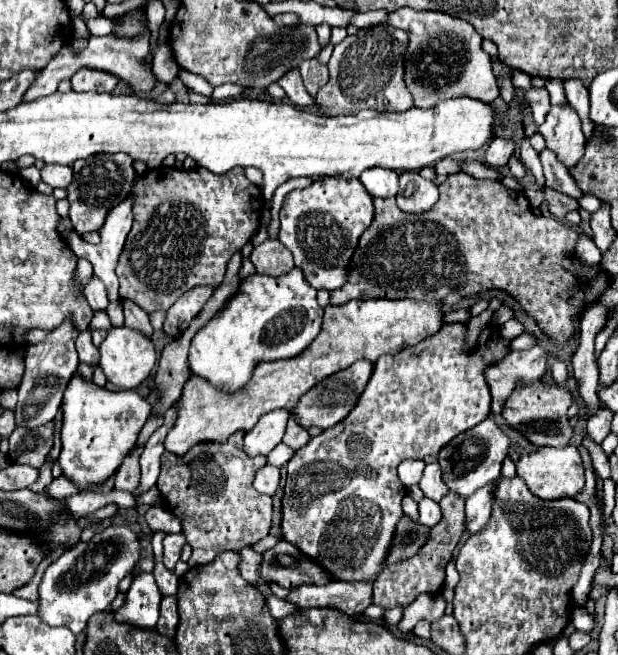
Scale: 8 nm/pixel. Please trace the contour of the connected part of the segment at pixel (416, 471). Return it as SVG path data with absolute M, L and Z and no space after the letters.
M407 458L407 460L403 460L403 462L399 464L399 478L401 478L401 482L403 482L407 488L413 486L413 484L417 484L419 478L421 478L423 468L425 468L425 462L423 462L423 460L417 460L417 458Z

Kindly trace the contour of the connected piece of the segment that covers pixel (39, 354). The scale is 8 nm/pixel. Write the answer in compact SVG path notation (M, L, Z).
M65 320L59 328L55 328L51 334L47 334L47 338L43 342L27 346L25 376L23 376L21 386L17 388L17 392L19 392L19 402L17 402L17 412L15 412L17 426L37 428L55 418L55 414L61 406L63 392L65 392L69 380L73 378L73 372L77 372L77 364L79 364L77 350L75 350L77 334L79 332L73 328L73 324L69 320Z

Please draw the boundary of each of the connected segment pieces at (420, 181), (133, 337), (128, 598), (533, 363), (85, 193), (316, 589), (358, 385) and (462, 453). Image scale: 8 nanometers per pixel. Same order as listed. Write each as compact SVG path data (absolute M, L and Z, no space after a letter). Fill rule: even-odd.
M403 172L399 176L397 206L403 212L427 212L439 200L437 186L417 172Z
M125 326L111 328L107 338L103 340L103 344L99 346L99 352L101 352L99 366L101 366L103 374L107 376L107 380L111 384L115 384L121 390L137 388L151 374L151 370L157 362L153 342L145 340L145 336L141 336L141 332L133 332L133 328L125 328Z
M135 572L129 590L125 592L125 602L119 610L115 610L115 620L119 624L129 624L135 628L155 628L159 620L159 602L161 594L157 592L157 584L153 574Z
M533 346L523 352L509 352L501 362L485 368L485 380L491 390L491 412L501 414L507 396L513 392L517 382L541 380L545 374L545 350Z
M101 154L77 160L77 164L73 164L73 182L67 188L67 200L71 206L69 218L73 222L75 232L83 236L85 232L101 230L109 210L129 196L137 178L139 176L133 168L133 160L125 154Z
M329 582L323 586L297 586L287 594L287 602L297 608L333 608L347 616L361 616L371 604L371 584Z
M357 360L349 368L335 372L335 374L327 376L325 380L321 380L313 390L303 394L299 398L299 402L291 408L291 414L295 416L297 424L301 424L303 428L317 426L317 428L325 430L325 428L331 428L333 424L341 422L353 410L353 404L357 404L361 392L365 390L365 384L369 382L371 372L373 372L373 364L369 360Z
M483 420L467 432L457 434L445 448L439 452L439 464L443 470L443 482L449 492L455 492L461 498L469 498L479 488L489 484L501 474L501 462L507 456L509 438L495 426L493 420Z

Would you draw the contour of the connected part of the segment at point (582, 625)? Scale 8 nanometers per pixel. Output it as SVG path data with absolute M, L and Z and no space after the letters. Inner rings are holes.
M576 606L571 613L571 622L576 630L590 632L594 628L594 620L586 607Z

